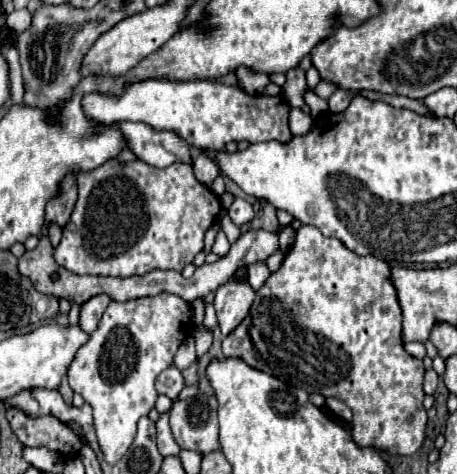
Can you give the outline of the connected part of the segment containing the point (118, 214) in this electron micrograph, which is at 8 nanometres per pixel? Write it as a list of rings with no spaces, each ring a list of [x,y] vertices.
[[[112,159],[94,171],[78,175],[78,201],[64,227],[62,241],[54,249],[54,259],[78,275],[132,277],[154,269],[182,271],[204,249],[204,233],[216,221],[220,209],[220,197],[194,177],[190,165],[176,163],[166,169],[156,169],[140,159],[132,163]]]

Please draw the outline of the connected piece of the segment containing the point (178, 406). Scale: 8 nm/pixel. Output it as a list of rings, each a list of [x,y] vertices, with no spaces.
[[[206,393],[174,401],[170,409],[170,429],[182,449],[194,449],[204,455],[220,449],[216,407],[216,397]]]

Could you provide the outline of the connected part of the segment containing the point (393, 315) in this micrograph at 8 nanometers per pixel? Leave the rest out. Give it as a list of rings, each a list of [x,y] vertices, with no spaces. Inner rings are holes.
[[[304,225],[296,243],[284,257],[282,267],[258,289],[250,317],[246,317],[222,343],[224,357],[244,361],[306,393],[340,397],[354,413],[352,437],[360,447],[374,447],[394,455],[412,455],[420,449],[426,431],[426,409],[422,407],[424,367],[410,357],[402,345],[402,311],[396,289],[388,279],[386,261],[372,255],[356,255],[336,237],[324,237],[316,227]]]

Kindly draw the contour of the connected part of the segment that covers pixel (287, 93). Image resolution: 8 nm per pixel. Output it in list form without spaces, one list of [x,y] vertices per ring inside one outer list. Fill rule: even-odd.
[[[292,69],[286,73],[286,85],[282,87],[282,97],[288,101],[290,107],[302,107],[304,105],[304,93],[308,91],[306,85],[306,71]]]

